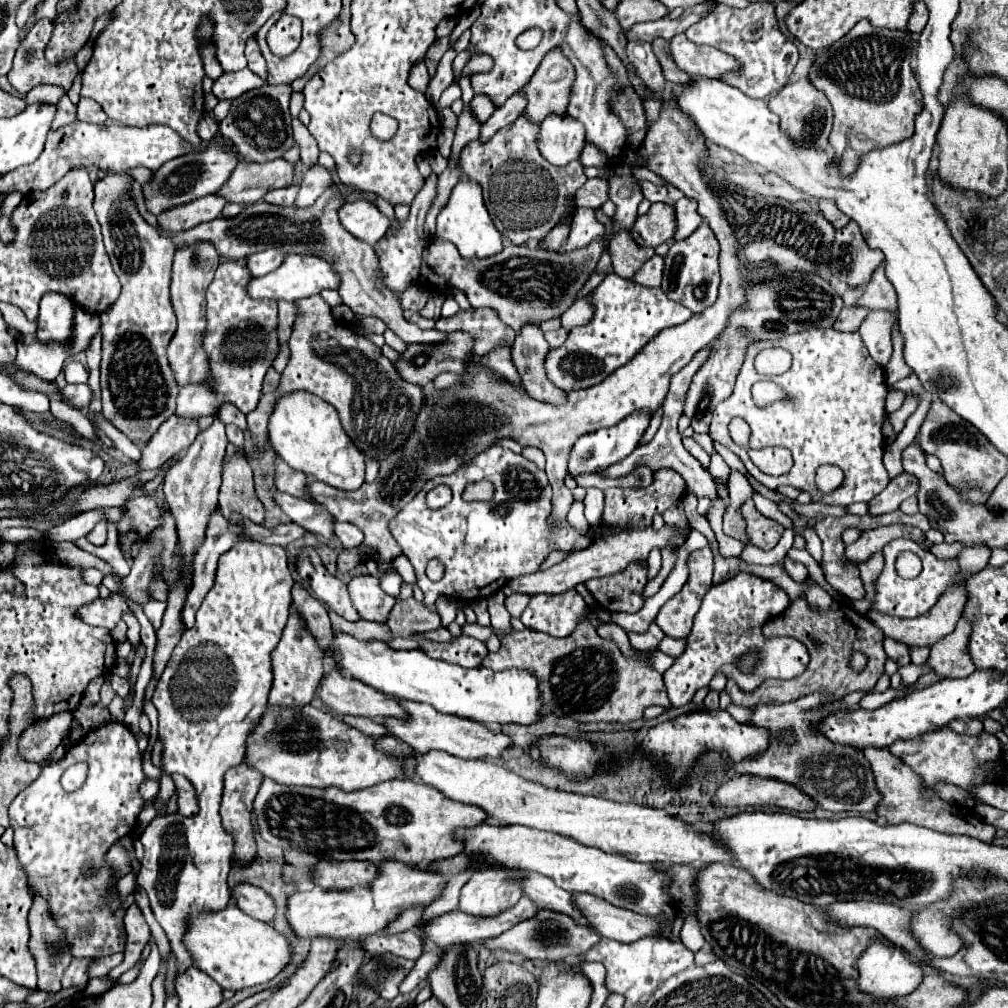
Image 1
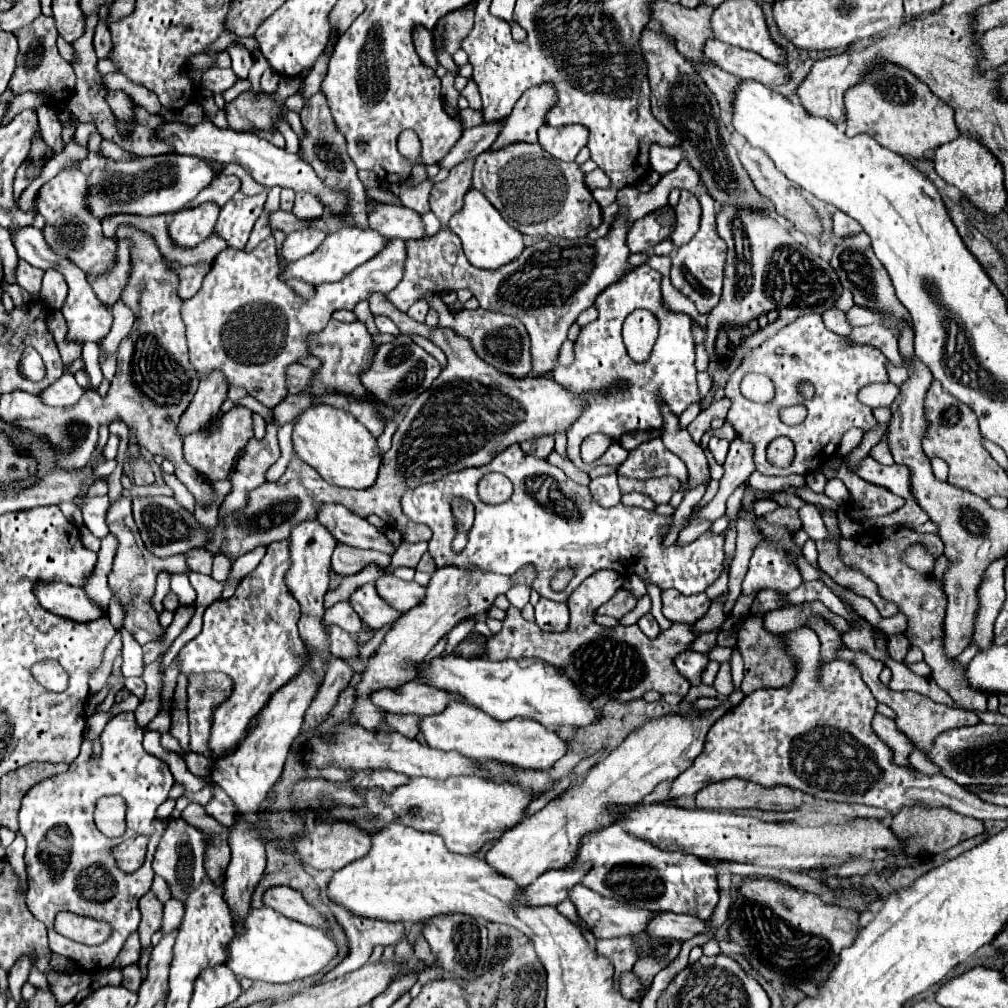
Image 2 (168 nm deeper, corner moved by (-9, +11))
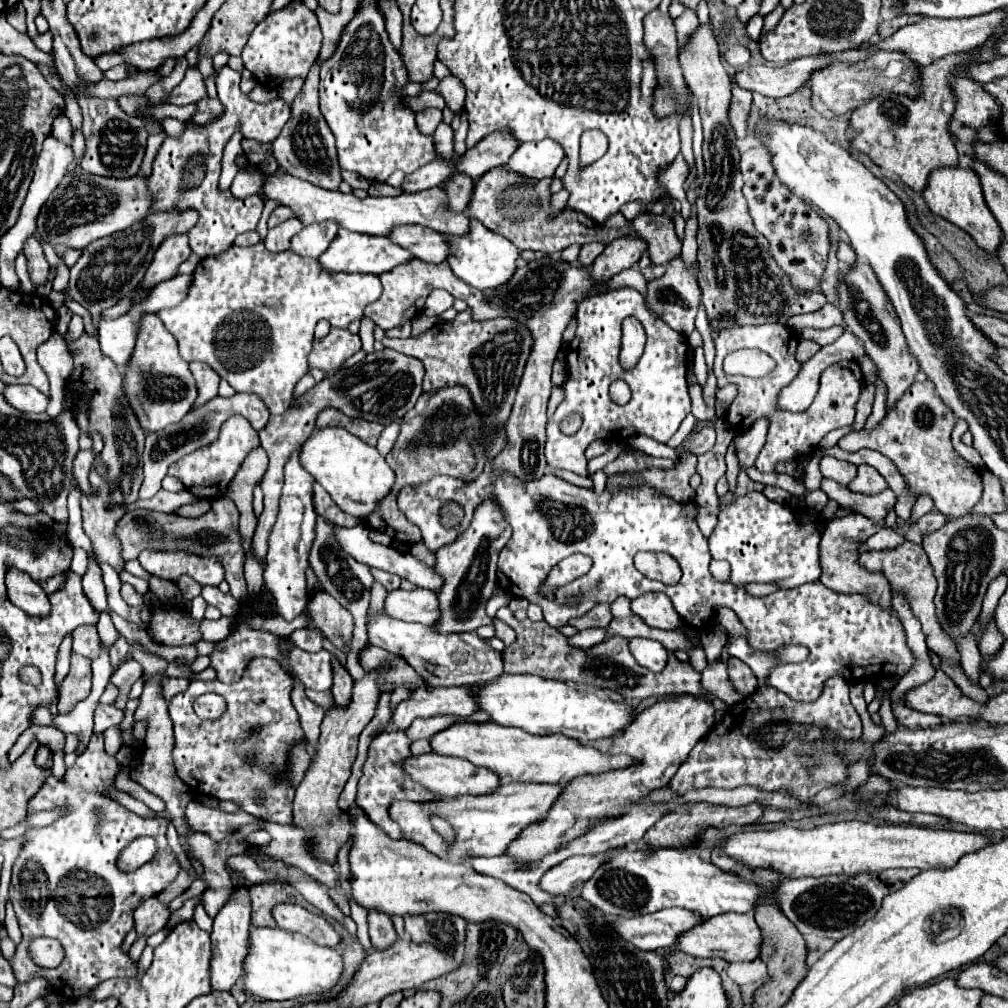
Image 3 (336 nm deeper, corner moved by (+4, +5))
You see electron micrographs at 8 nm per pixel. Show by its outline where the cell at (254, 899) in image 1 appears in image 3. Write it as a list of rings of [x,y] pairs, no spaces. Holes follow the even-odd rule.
[[[280,904],[274,908],[276,924],[288,932],[304,934],[320,946],[336,948],[340,944],[340,934],[328,924],[326,918],[308,912],[298,904]]]

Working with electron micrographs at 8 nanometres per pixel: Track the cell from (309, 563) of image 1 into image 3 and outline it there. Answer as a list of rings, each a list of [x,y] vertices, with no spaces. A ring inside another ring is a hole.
[[[376,614],[376,618],[370,618],[368,622],[368,642],[404,658],[430,686],[494,682],[504,672],[502,654],[490,648],[488,642],[482,640],[476,632],[440,634],[438,630],[422,624],[400,622],[386,614]]]

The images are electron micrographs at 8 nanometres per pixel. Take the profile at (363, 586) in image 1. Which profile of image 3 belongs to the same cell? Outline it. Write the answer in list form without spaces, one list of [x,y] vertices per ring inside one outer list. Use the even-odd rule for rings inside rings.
[[[396,590],[386,598],[386,614],[396,620],[434,626],[440,620],[440,604],[436,594],[430,590]]]

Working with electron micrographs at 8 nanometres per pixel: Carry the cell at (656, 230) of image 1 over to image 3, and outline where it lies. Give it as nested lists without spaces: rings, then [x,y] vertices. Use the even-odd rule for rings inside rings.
[[[632,234],[632,238],[618,238],[610,242],[604,252],[592,264],[592,280],[598,284],[606,284],[608,278],[620,274],[626,268],[632,268],[640,256],[644,254],[644,242]]]

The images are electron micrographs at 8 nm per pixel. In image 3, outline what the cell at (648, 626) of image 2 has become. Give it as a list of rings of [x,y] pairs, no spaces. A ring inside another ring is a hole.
[[[632,638],[630,640],[630,652],[636,658],[636,662],[652,672],[662,672],[668,664],[668,652],[660,642],[646,640],[646,638]]]

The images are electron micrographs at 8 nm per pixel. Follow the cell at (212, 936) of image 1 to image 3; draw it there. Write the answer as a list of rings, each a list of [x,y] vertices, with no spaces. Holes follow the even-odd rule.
[[[254,928],[250,932],[250,952],[244,960],[244,990],[266,1000],[296,1000],[310,994],[330,992],[344,970],[344,960],[336,948],[318,946],[312,940],[282,928]]]

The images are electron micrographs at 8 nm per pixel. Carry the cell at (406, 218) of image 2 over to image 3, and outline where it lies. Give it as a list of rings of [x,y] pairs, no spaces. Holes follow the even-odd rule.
[[[408,226],[408,230],[396,230],[396,234],[390,234],[392,242],[400,242],[400,246],[406,246],[406,250],[412,250],[416,258],[432,264],[440,264],[450,256],[450,244],[448,238],[442,234],[436,234],[434,230],[424,230],[422,226]]]

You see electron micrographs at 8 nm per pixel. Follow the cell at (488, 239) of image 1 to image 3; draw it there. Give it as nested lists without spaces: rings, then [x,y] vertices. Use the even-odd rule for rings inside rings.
[[[472,220],[472,234],[468,234],[468,238],[448,238],[448,240],[452,242],[452,258],[448,258],[448,264],[452,272],[470,286],[478,290],[496,290],[514,276],[520,250],[512,246],[512,242],[508,242],[506,238],[492,234],[488,228],[476,224],[474,220]]]

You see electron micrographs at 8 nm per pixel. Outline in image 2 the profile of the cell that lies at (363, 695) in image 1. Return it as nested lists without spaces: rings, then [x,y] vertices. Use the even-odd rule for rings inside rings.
[[[411,680],[397,688],[383,688],[371,692],[371,702],[385,712],[393,714],[415,714],[429,716],[445,710],[449,700],[461,700],[459,696],[447,694],[433,686]]]

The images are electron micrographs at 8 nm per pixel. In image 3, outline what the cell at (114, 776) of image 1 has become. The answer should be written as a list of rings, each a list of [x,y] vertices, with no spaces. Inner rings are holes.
[[[92,736],[86,752],[76,758],[76,764],[66,772],[66,778],[60,782],[54,776],[48,776],[38,794],[28,802],[28,812],[62,806],[70,812],[48,828],[28,830],[24,834],[28,842],[12,868],[10,900],[24,936],[10,960],[12,972],[18,982],[30,982],[38,976],[46,978],[50,980],[52,992],[58,990],[64,998],[70,998],[70,992],[66,996],[66,990],[72,990],[72,996],[80,998],[108,978],[134,978],[138,974],[138,964],[128,952],[122,952],[122,942],[134,928],[132,914],[144,900],[164,892],[181,870],[176,853],[166,842],[164,830],[156,830],[154,820],[140,818],[100,794],[104,788],[114,786],[116,774],[118,762],[104,752],[104,738]],[[138,836],[156,838],[158,852],[154,860],[138,870],[118,868],[122,850]],[[68,870],[72,870],[72,874],[78,872],[80,880],[88,878],[88,890],[102,898],[92,898],[88,890],[68,890]],[[100,884],[108,886],[108,890]],[[90,900],[94,900],[94,904]],[[38,936],[56,938],[64,946],[66,956],[56,970],[34,970],[34,962],[28,956],[28,944]],[[56,982],[60,982],[62,988],[56,988]]]

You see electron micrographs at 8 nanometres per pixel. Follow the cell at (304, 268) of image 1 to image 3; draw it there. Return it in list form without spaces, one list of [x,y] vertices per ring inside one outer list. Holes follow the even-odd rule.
[[[340,230],[336,242],[320,256],[320,264],[324,264],[324,270],[332,272],[368,272],[368,274],[382,274],[388,272],[400,264],[406,264],[414,260],[414,254],[408,252],[406,248],[394,244],[388,238],[380,236],[370,236],[370,234],[360,234],[360,232],[350,232],[350,230]]]

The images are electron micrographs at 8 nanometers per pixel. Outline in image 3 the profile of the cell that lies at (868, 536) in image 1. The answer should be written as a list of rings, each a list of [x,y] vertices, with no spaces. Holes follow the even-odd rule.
[[[904,542],[892,550],[868,550],[868,552],[860,554],[860,564],[868,570],[880,570],[890,580],[892,590],[902,590],[908,596],[908,600],[912,602],[912,612],[920,618],[920,622],[924,626],[926,642],[932,652],[936,652],[938,656],[944,656],[944,658],[960,658],[956,644],[948,638],[948,634],[942,630],[942,626],[936,618],[936,610],[934,610],[934,602],[932,602],[934,594],[936,594],[936,578],[932,574],[928,556],[920,544]]]

